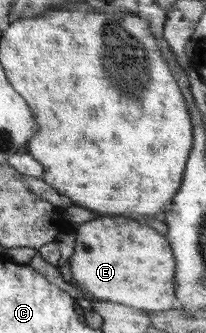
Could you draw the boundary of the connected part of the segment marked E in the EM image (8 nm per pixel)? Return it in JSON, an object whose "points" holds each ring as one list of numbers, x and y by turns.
{"points":[[100,217,92,219,88,223,82,223,74,229,76,243,74,254,70,257,70,267,73,279,84,289,88,289,98,299,116,301,134,309,148,311,168,311,169,309,181,309,183,305,174,295,174,255,168,245,168,239,154,231,148,225,140,225,128,217]]}

